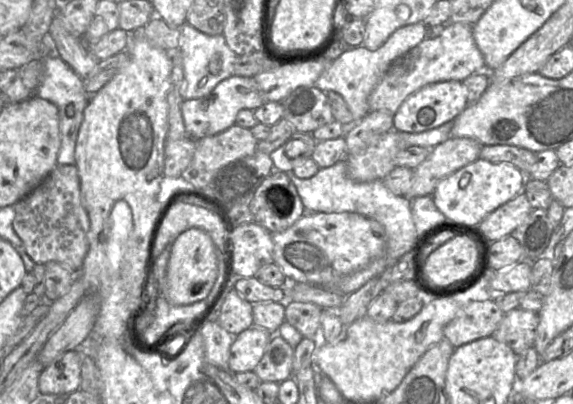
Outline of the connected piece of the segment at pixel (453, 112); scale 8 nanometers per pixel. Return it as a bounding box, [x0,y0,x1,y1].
[394,81,468,133]

